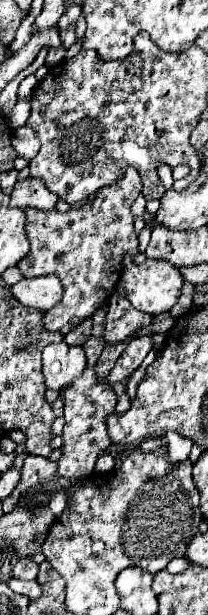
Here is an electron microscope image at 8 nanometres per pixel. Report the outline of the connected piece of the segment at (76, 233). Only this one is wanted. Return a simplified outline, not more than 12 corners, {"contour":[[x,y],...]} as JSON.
{"contour":[[128,166],[94,200],[25,210],[24,276],[54,274],[48,332],[90,318],[114,294],[138,236]]}

